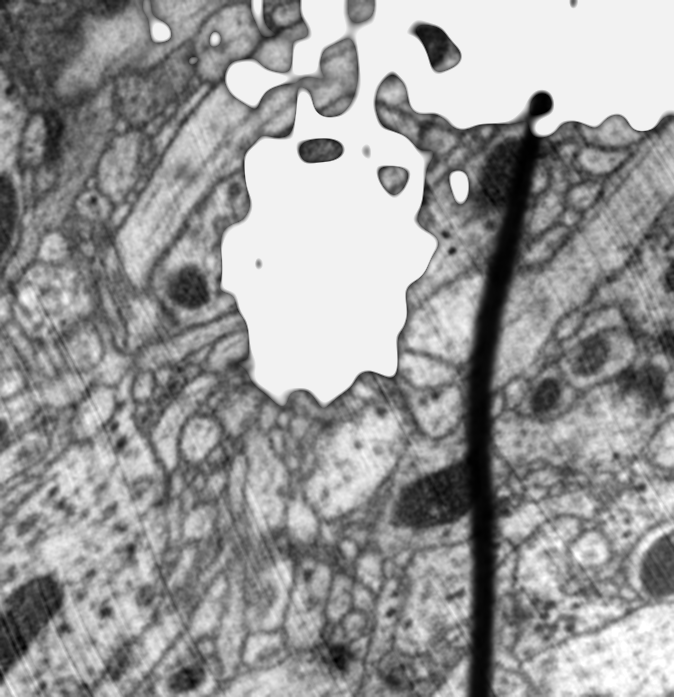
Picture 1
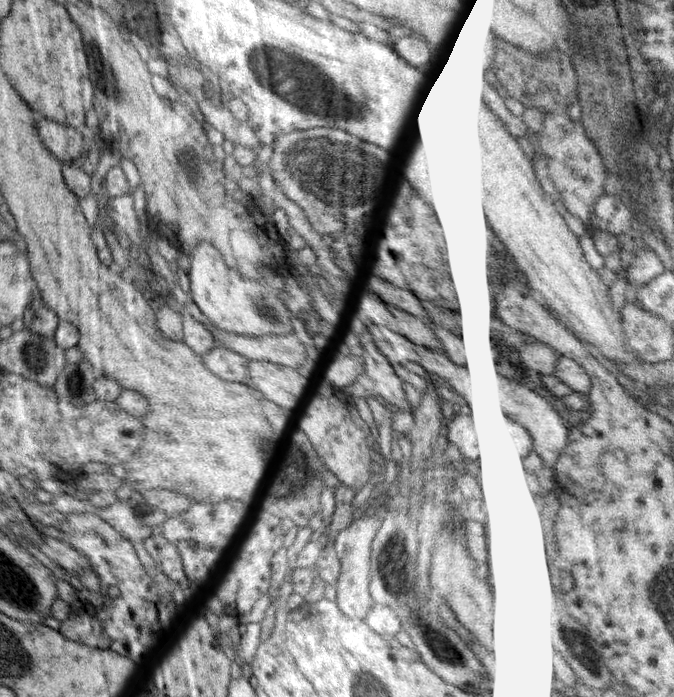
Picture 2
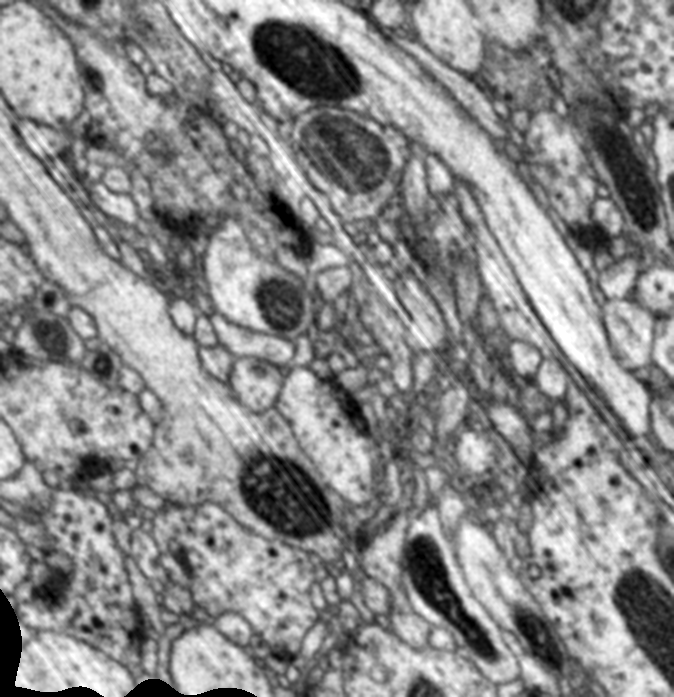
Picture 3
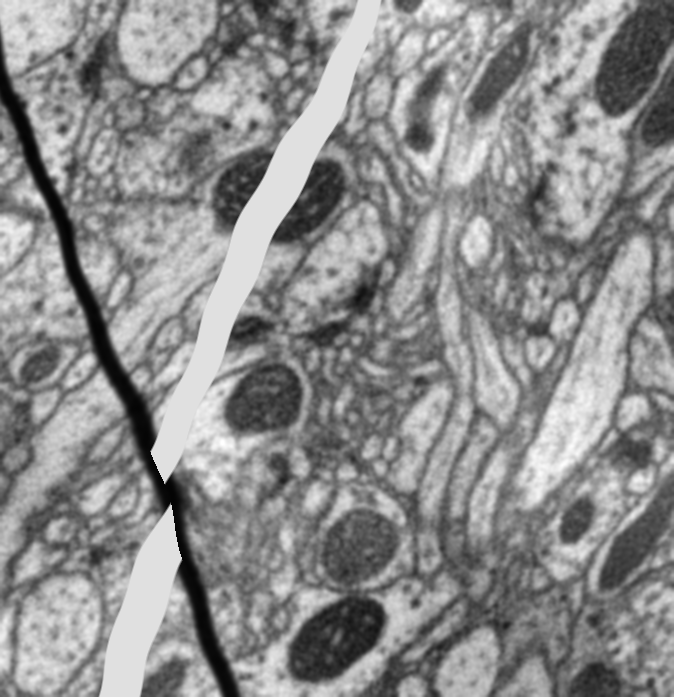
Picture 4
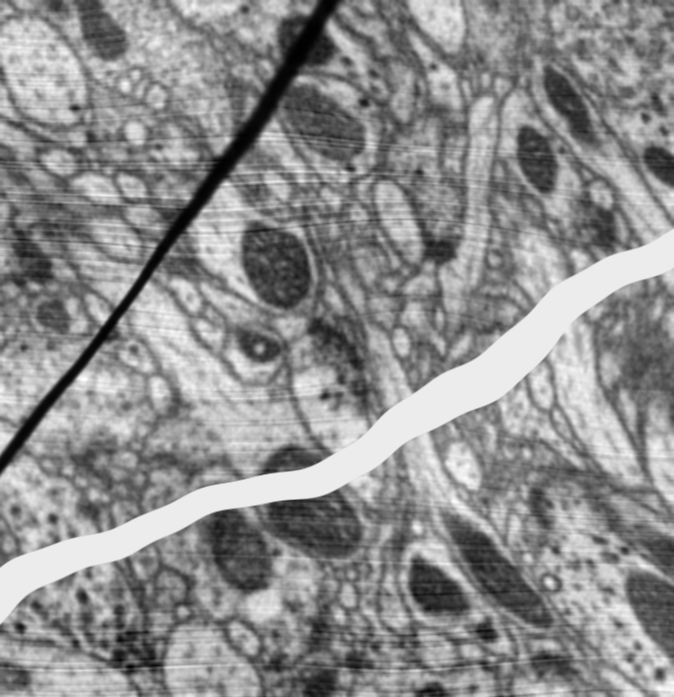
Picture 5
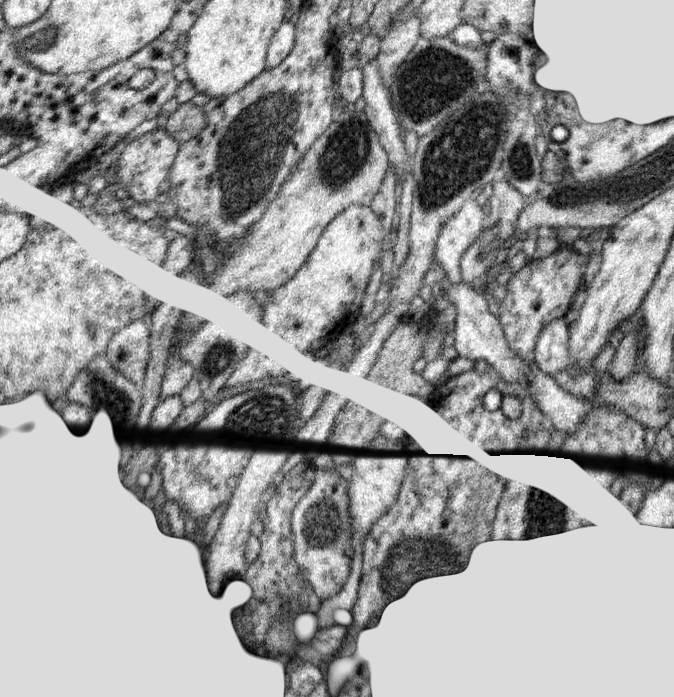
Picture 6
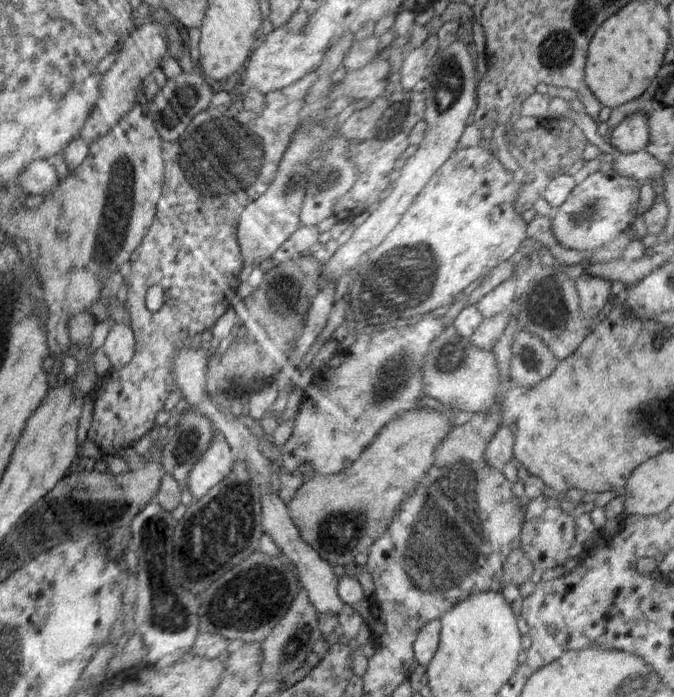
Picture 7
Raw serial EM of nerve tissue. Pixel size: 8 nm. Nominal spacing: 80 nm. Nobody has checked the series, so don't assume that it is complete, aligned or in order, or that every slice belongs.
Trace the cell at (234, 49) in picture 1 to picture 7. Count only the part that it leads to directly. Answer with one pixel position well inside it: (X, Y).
(234, 10)

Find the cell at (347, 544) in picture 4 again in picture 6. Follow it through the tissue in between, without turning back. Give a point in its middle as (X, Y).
(322, 547)

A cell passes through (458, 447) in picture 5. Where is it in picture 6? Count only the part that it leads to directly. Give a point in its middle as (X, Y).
(456, 234)

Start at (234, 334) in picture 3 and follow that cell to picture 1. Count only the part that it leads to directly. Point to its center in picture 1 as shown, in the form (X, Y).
(423, 372)

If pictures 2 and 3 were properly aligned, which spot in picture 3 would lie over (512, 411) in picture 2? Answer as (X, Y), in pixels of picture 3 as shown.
(500, 423)

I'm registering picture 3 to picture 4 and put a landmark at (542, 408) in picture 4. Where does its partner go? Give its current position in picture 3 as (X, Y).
(520, 296)

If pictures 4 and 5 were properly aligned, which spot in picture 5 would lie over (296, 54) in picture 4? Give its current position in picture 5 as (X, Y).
(336, 650)

